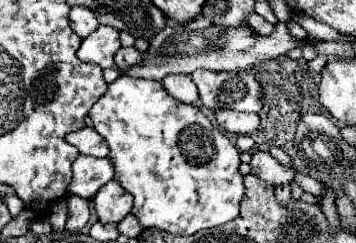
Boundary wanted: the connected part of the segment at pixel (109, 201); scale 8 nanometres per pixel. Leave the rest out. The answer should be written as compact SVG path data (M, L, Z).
M109 181L93 197L101 223L119 223L133 207L133 197L117 181Z

